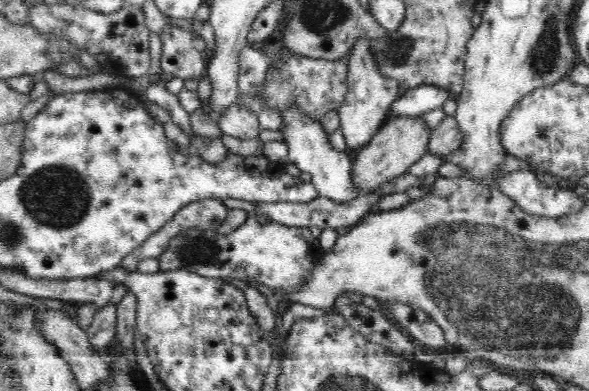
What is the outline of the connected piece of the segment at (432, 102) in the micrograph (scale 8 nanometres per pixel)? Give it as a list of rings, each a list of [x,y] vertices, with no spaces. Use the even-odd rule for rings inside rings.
[[[420,85],[407,91],[394,100],[390,106],[387,120],[402,116],[422,116],[430,110],[441,108],[451,98],[451,94],[443,88]]]

